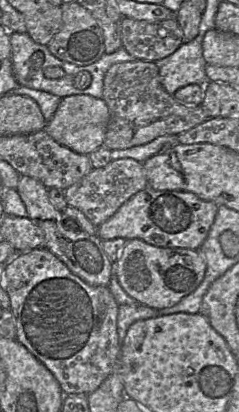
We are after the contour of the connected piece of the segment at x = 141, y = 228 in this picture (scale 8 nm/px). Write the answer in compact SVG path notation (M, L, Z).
M147 185L146 188L137 192L127 200L108 220L97 227L97 235L102 240L112 240L116 238L141 239L157 247L168 248L189 248L199 249L206 239L209 229L215 219L217 204L200 199L191 192L155 190Z

